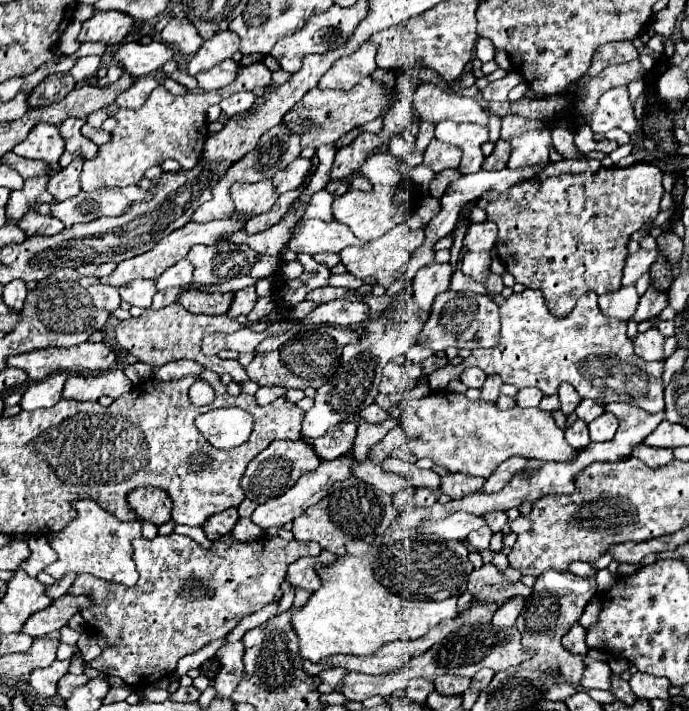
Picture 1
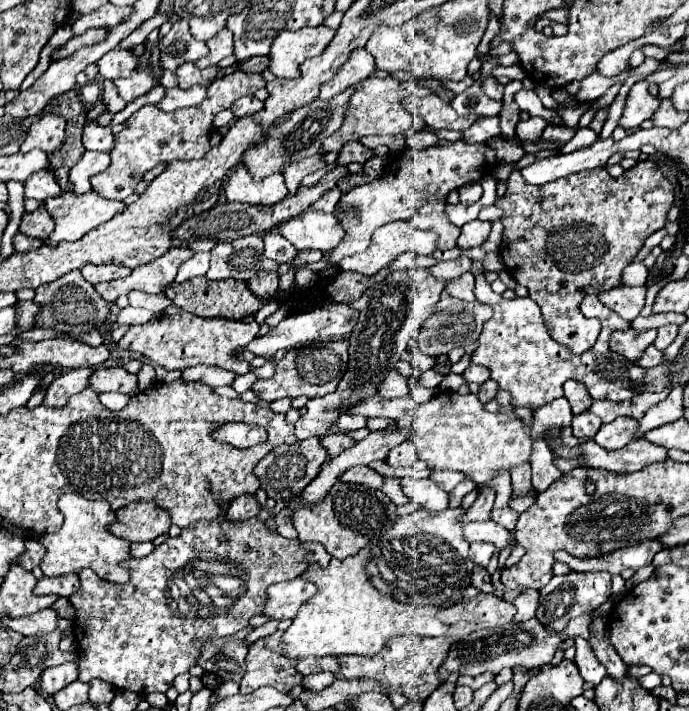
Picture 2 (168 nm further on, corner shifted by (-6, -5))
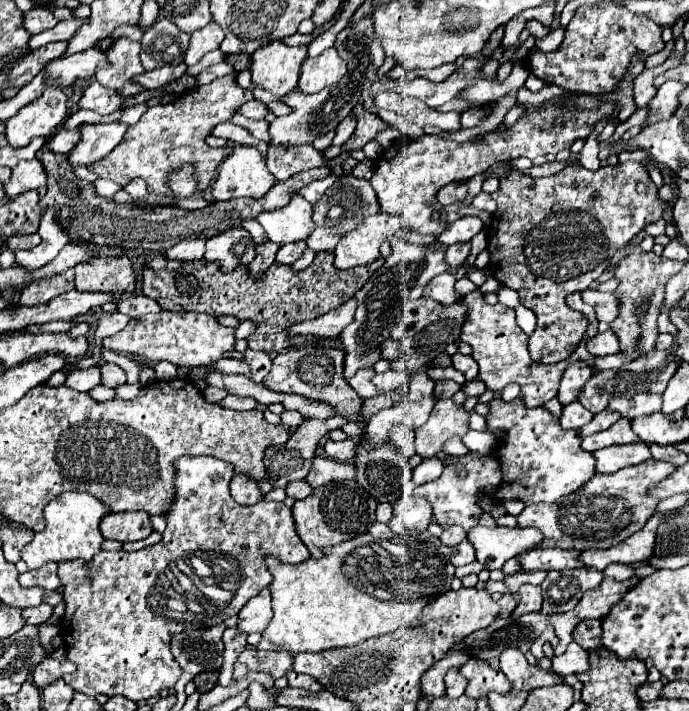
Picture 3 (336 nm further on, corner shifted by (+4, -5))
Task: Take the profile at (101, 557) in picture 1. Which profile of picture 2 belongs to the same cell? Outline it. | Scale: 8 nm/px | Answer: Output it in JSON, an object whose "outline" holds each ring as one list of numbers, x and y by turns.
{"outline":[[66,492,58,500,58,510,64,516,62,528,56,534,44,534,40,538,40,542,46,548,46,556,40,562,44,576,62,576,62,574,78,572,82,568,90,568,104,580,110,580,116,584,126,584,130,580,130,572,122,566,122,562,130,558,130,554,128,554,130,542,106,532,106,526,116,520,110,504,104,500,92,502,74,492]]}

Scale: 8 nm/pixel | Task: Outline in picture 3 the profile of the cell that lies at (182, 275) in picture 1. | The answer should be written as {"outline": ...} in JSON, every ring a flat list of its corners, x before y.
{"outline":[[182,240,180,244,172,246,166,252,170,260,182,260,182,262,202,260,202,254,204,254,204,240]]}

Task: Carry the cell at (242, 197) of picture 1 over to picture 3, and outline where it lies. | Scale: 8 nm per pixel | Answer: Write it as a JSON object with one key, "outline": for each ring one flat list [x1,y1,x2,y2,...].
{"outline":[[236,146,220,164,212,186,216,200,232,198,262,198,274,186,276,178,266,168,264,158,254,146]]}

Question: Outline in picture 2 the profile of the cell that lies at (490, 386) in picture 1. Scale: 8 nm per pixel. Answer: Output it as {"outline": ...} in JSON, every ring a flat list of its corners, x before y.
{"outline":[[486,380,486,382,480,386,480,390,478,390,478,398,480,398,480,402,484,404,484,402,492,400,492,398,496,396,496,392,498,392,498,384,496,384,494,380]]}

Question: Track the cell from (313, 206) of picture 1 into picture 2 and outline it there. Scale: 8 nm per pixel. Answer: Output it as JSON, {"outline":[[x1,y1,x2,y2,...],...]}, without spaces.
{"outline":[[332,188,332,190,324,192,322,198,312,204,312,208,314,208,314,210,322,210,322,212,334,212,334,206,336,206,336,202,340,200,340,196,342,196,340,188]]}

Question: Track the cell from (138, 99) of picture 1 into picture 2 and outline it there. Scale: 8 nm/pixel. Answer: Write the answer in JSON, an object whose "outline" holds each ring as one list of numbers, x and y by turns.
{"outline":[[136,70,136,72,134,72,132,76,128,76,128,78,116,78,114,84,116,84,116,88,118,88,118,94,120,94,126,102,132,102,132,100,136,100,138,96,142,96,142,94,146,94,146,92,152,90,154,78,152,78,152,74,146,72,146,70]]}

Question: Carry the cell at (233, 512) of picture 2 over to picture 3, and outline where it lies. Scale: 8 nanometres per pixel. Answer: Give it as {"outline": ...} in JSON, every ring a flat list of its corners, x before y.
{"outline":[[234,476,230,482,230,494,232,498,242,506,252,506,262,500,262,492,258,488,258,482,246,478,246,476]]}

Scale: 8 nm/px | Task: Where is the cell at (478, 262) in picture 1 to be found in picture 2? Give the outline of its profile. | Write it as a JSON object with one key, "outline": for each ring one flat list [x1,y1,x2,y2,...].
{"outline":[[484,276,476,278,476,300,486,302,494,308,492,320,484,324,480,334,480,344,476,352,472,354,472,364,482,364,492,372,492,380,498,382,498,386,512,396,512,406,528,406,532,410,556,400,562,396,562,384,566,380,576,380,586,384,590,396,594,400,626,400,632,394,636,394,630,384,642,382,646,368,638,368,632,362,628,362,624,356,612,352,608,348,610,334,616,330,628,330,630,324,622,320,616,312,606,308,598,302,594,294,584,296,582,300,582,314,586,318,598,318,602,324,602,332,596,340,596,344,586,350,584,354,576,356,568,352,568,348,560,346,556,340,550,338,538,304,532,298,514,298,504,300,496,292,492,292,490,284,484,280]]}

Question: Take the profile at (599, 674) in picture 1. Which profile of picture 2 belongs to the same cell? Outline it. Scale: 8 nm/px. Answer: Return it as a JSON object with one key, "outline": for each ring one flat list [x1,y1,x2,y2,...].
{"outline":[[576,638,576,656,574,656,574,664,578,666,582,678,594,686,598,686,602,682,602,678,606,676,606,668,598,662,598,658,594,656,590,644,584,638]]}

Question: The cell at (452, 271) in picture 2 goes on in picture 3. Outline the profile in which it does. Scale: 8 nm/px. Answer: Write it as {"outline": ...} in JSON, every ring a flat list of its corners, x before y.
{"outline":[[454,244,454,246,448,246,444,262,450,268,458,268,458,266,464,264,464,260,466,260,468,254,470,254,470,244]]}

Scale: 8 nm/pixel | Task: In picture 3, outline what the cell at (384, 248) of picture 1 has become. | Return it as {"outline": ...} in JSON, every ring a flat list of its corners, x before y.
{"outline":[[374,214,362,222,356,230,348,232,334,250,334,266,340,270,366,266,380,256,380,246,386,242,396,230,402,228,398,216]]}

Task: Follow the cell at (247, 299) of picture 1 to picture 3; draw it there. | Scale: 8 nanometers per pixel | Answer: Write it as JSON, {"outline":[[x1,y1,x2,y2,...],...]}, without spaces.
{"outline":[[272,242,262,244,262,246,256,246,256,258,250,264,250,268,248,268,248,272,250,272,252,278,260,278,274,264,274,256,276,256,278,248,280,246,278,244,272,244]]}

